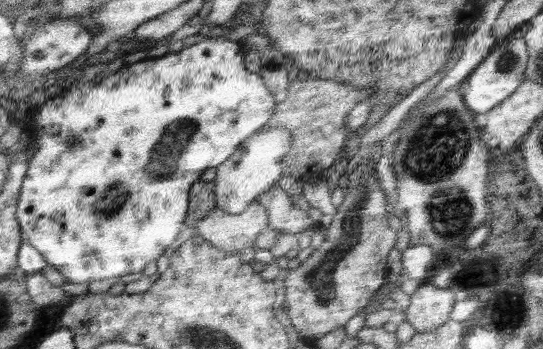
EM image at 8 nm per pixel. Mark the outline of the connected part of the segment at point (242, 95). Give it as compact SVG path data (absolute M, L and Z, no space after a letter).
M224 37L207 38L175 53L126 64L108 77L96 81L66 83L58 90L50 90L42 104L30 108L35 113L32 117L33 122L27 123L23 132L32 134L31 142L34 142L36 151L29 160L28 174L24 180L21 204L17 213L29 247L35 252L39 251L45 257L46 263L64 275L70 283L106 280L142 272L148 263L156 262L158 257L166 253L184 228L190 203L190 189L195 183L201 182L200 177L205 169L222 164L236 151L236 147L242 141L264 129L268 116L273 115L276 100L270 90L267 90L261 74L249 73L246 69L244 62L246 51L244 43L240 40L233 41Z

